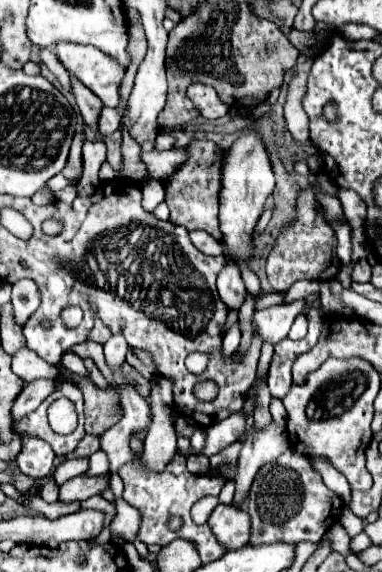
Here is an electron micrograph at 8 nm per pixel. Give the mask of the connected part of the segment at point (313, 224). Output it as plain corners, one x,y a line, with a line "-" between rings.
312,186
302,190
298,198
298,218
278,238
278,244
268,256
266,272
268,282
276,292
286,292
298,280
332,280
340,272
340,260
336,256
336,234
330,224
316,212
318,200
314,198

